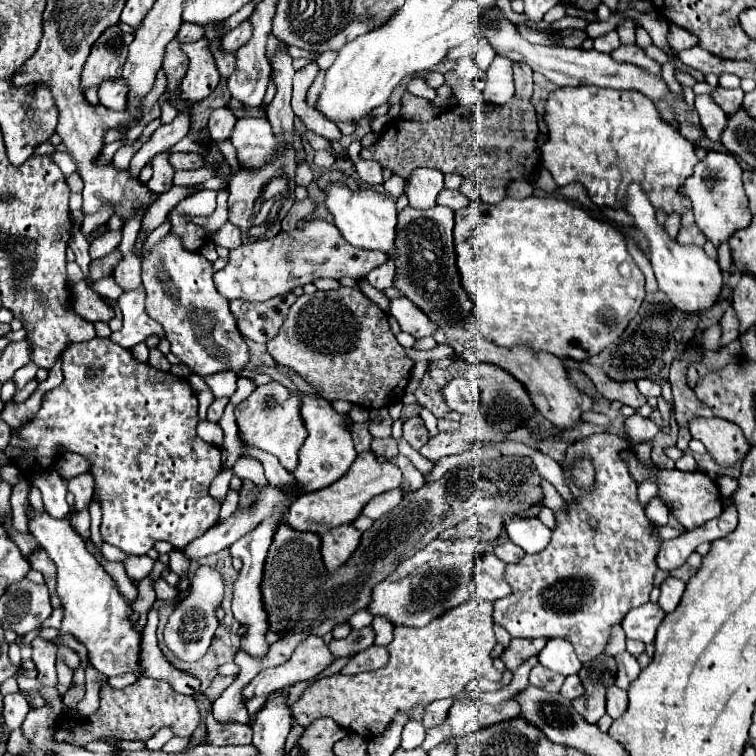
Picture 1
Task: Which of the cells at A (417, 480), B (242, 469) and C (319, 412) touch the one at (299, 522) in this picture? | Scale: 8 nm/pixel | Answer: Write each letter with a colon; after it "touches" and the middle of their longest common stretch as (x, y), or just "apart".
A: touches (399, 471)
B: apart
C: touches (334, 481)

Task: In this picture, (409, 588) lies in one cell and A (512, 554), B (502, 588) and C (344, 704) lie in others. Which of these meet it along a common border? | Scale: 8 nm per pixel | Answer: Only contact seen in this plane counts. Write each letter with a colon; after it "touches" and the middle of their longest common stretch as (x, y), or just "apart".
A: touches (499, 544)
B: touches (472, 574)
C: touches (436, 617)

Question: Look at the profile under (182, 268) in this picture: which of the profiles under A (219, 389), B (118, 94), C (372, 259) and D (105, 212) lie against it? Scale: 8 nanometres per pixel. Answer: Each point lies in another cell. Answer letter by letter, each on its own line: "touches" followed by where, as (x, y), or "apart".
A: touches (221, 372)
B: apart
C: touches (218, 289)
D: apart

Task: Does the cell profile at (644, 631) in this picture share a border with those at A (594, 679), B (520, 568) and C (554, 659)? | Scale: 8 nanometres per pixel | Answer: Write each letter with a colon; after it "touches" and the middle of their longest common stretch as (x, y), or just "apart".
A: apart
B: touches (633, 608)
C: apart

